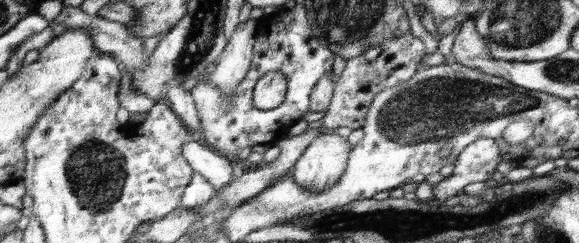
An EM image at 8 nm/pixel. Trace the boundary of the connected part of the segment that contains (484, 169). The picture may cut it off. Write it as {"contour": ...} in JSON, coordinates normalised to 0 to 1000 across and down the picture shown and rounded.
{"contour":[[[851,572],[824,576],[807,597],[786,663],[786,712],[746,761],[748,811],[769,831],[796,794],[810,753],[848,737],[865,654],[862,593]]]}

